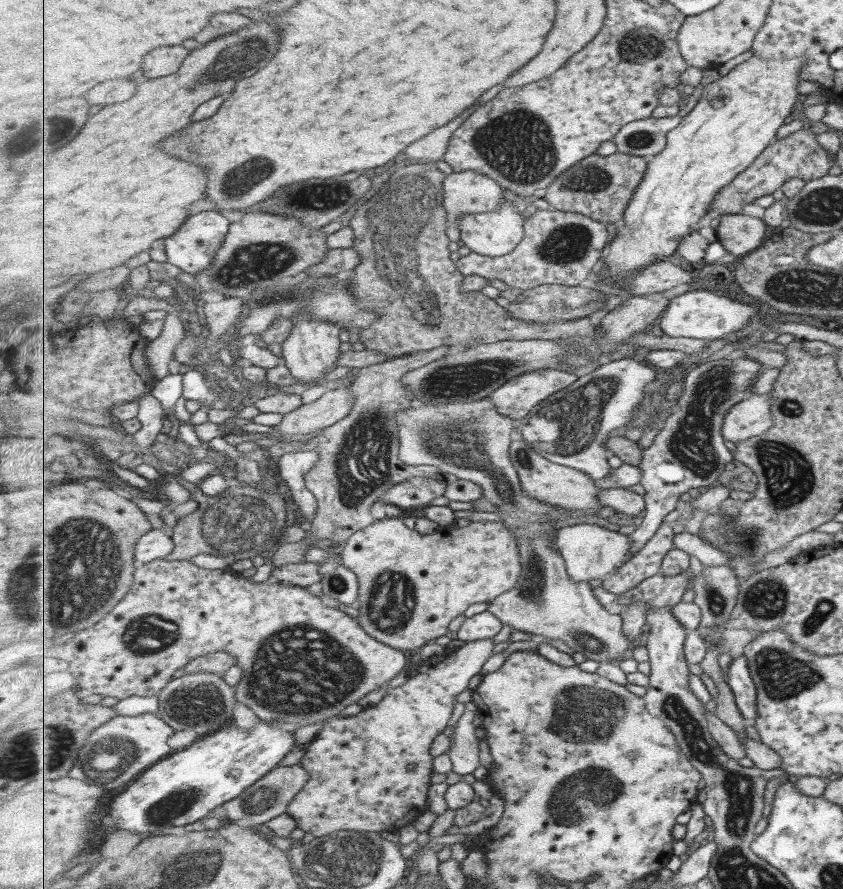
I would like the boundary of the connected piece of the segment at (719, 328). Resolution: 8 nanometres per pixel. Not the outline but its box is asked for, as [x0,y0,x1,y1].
[659,286,765,341]

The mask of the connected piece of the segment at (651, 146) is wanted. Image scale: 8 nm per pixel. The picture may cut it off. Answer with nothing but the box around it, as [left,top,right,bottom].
[614,116,684,158]

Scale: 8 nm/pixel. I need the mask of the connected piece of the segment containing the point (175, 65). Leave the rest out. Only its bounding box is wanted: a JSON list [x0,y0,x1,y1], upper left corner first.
[146,46,190,78]

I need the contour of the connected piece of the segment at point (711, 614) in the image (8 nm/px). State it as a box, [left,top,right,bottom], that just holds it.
[692,566,742,654]

